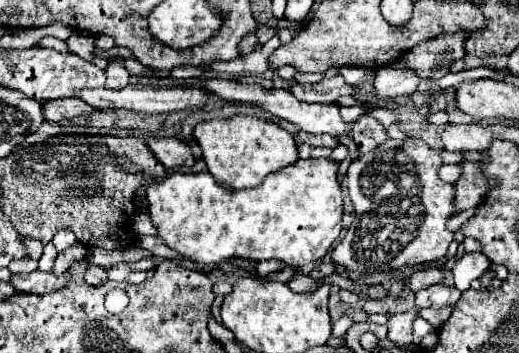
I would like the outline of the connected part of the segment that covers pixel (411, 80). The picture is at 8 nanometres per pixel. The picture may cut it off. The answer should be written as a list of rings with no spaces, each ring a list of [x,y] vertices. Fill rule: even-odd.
[[[382,66],[376,72],[374,96],[392,98],[392,96],[402,96],[402,94],[412,94],[418,88],[418,82],[420,82],[418,72],[410,72],[410,68]]]

